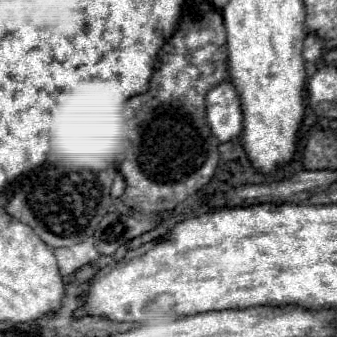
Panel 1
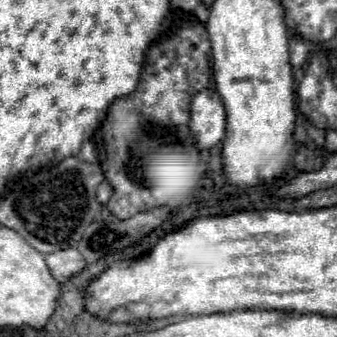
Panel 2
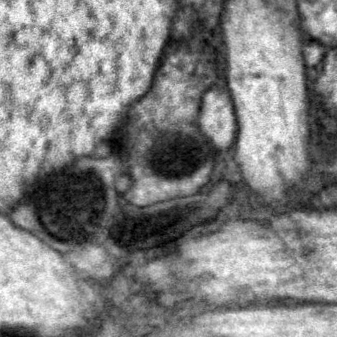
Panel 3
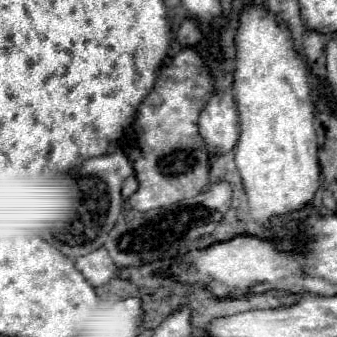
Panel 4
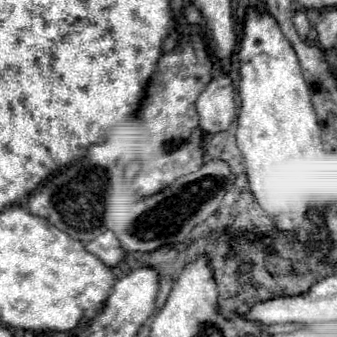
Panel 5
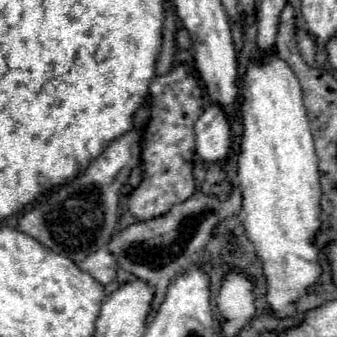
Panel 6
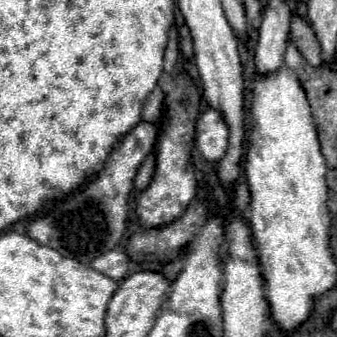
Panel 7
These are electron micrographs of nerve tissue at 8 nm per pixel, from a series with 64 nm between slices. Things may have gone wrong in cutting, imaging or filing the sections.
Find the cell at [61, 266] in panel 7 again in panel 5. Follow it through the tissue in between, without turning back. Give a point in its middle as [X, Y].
[16, 267]

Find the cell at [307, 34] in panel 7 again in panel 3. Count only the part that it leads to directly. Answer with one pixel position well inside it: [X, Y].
[314, 53]

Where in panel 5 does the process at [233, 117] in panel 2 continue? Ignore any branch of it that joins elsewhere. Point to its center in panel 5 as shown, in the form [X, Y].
[279, 130]

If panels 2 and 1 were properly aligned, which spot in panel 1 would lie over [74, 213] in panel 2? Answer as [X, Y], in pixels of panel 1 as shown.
[91, 208]

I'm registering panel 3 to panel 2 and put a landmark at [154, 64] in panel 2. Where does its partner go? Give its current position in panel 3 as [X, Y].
[167, 63]

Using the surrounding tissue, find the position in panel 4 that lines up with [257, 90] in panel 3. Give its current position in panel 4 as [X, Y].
[261, 90]

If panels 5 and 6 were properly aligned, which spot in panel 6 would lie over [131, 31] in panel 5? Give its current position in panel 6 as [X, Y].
[125, 53]

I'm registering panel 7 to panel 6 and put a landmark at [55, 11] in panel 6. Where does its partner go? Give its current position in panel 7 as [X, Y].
[60, 12]

